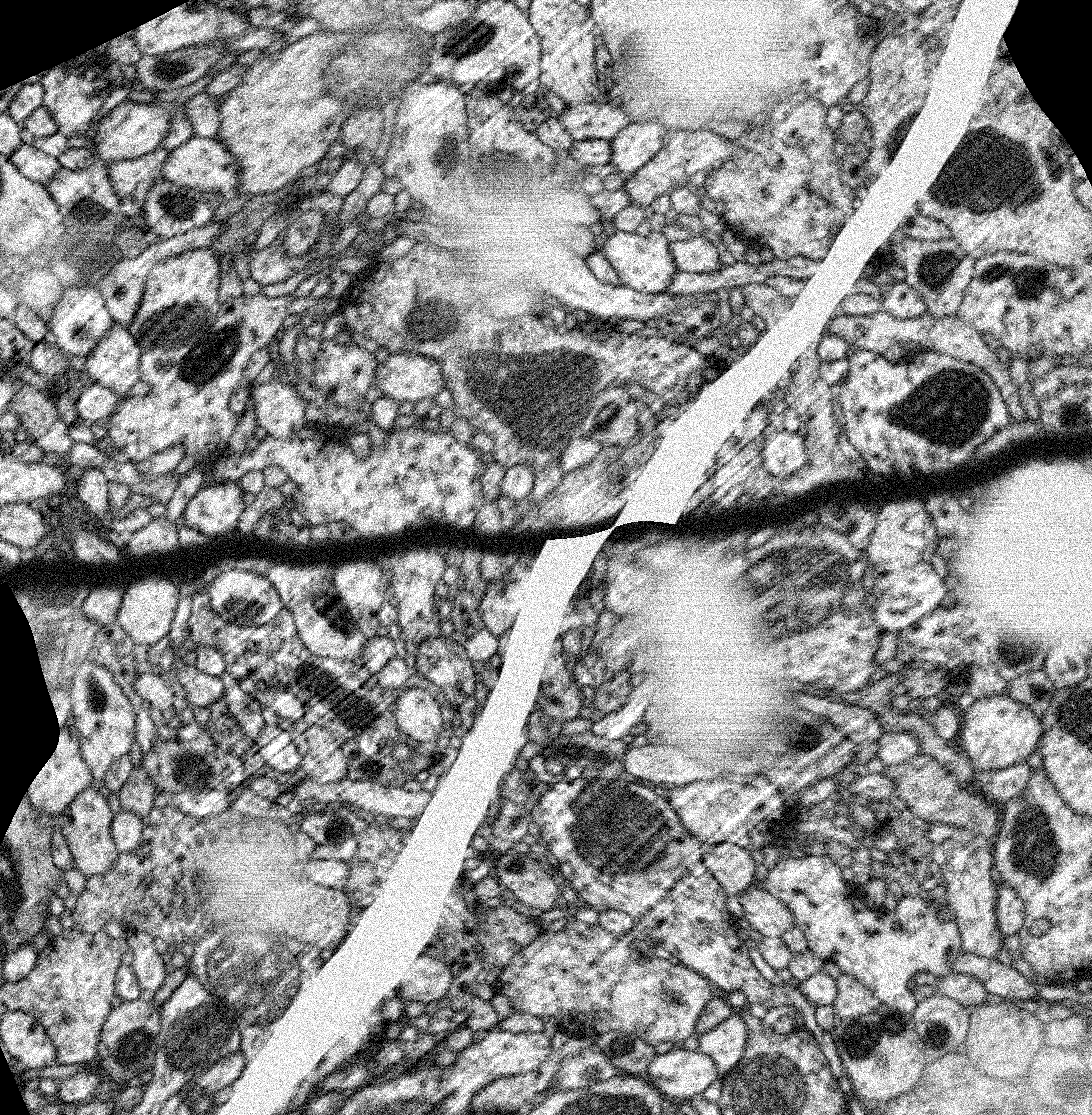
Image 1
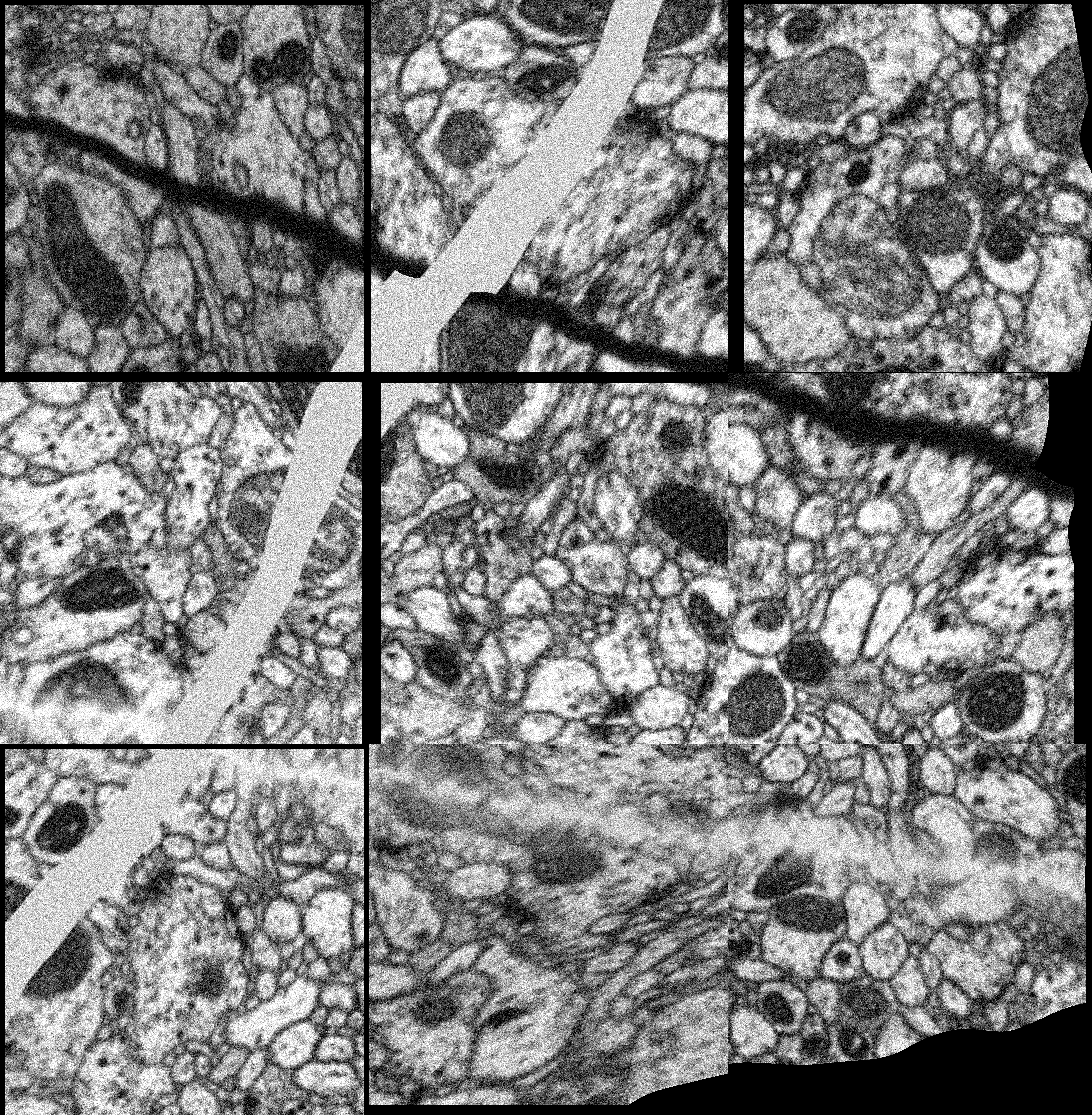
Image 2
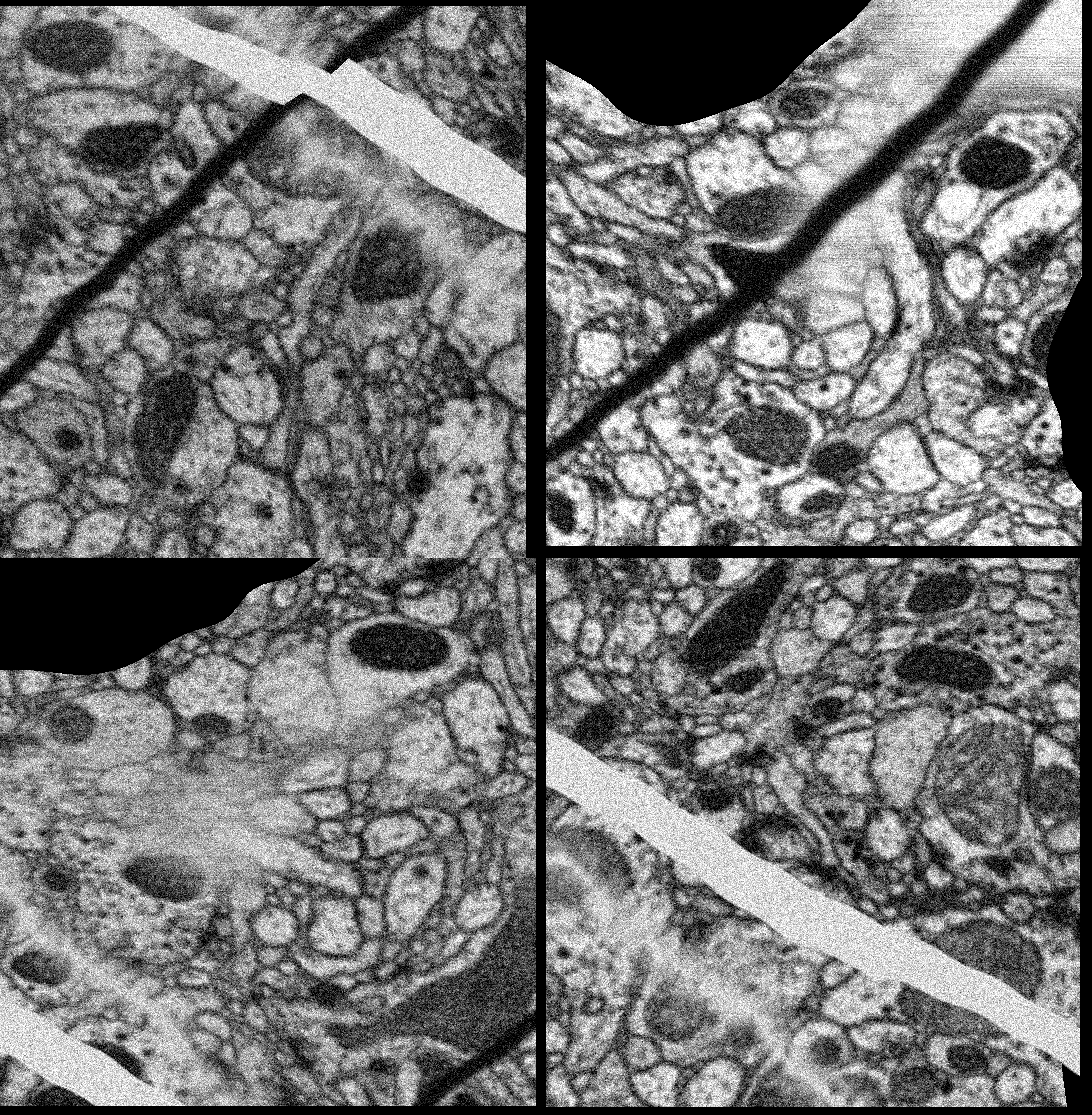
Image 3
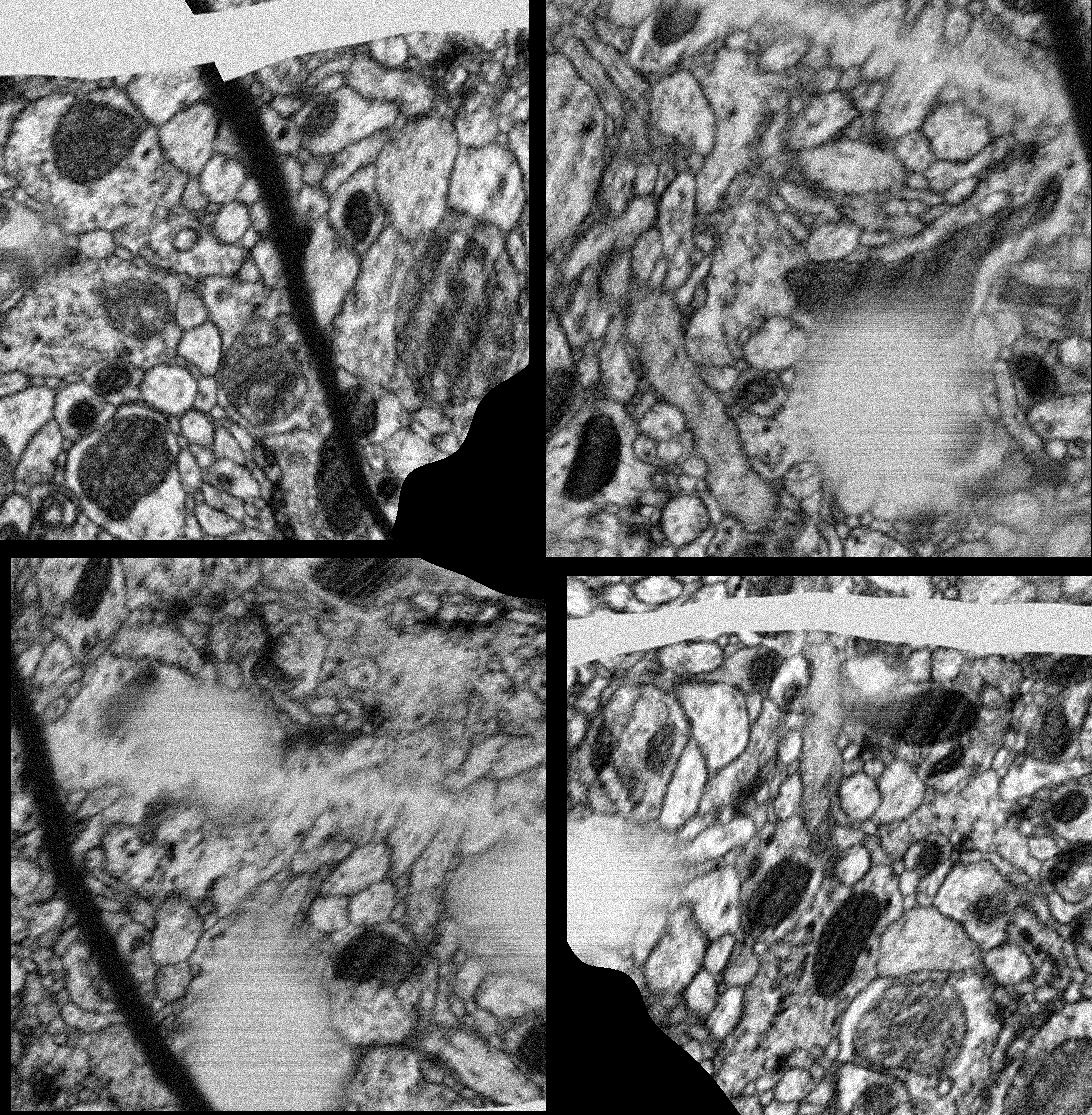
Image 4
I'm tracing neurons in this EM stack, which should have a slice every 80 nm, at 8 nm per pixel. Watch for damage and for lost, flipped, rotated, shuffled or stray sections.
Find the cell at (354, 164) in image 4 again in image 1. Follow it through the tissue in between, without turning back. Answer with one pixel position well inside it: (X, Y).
(967, 989)

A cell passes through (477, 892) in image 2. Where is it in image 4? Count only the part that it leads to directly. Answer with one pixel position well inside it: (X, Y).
(833, 241)

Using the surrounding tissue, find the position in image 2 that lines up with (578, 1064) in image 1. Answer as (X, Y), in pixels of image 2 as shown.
(648, 87)

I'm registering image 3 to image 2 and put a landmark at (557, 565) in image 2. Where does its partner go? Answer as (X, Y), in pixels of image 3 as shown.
(593, 643)

